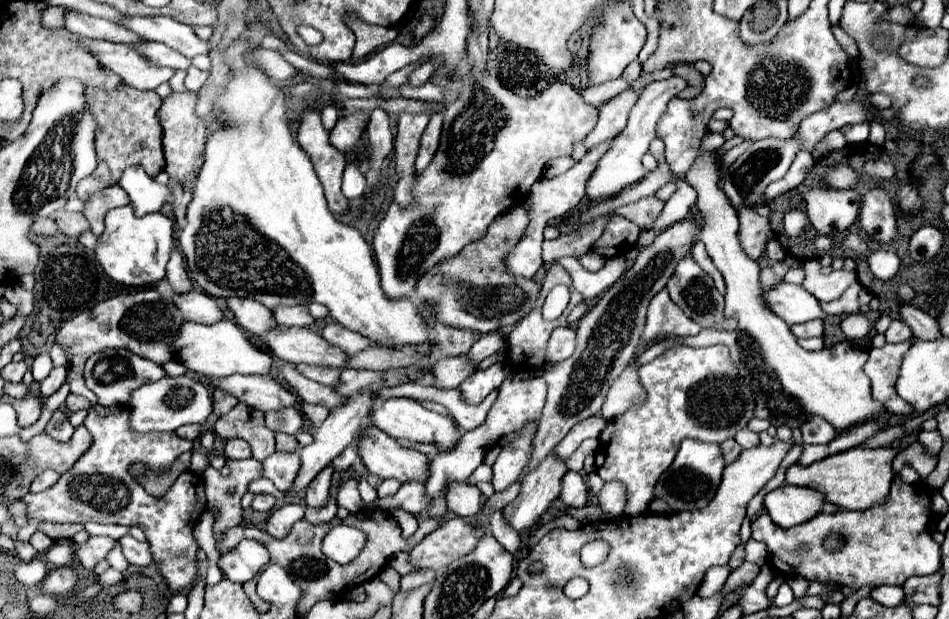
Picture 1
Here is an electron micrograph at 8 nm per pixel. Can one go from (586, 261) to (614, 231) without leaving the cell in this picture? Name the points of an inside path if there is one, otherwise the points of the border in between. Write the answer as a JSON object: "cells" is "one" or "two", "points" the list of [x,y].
{"cells":"two","points":[[592,250],[600,254],[601,256],[606,257],[607,259]]}

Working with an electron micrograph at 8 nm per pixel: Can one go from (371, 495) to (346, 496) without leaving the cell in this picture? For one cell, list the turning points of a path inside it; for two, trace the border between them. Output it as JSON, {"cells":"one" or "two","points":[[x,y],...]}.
{"cells":"two","points":[[359,479],[358,490],[365,505]]}

